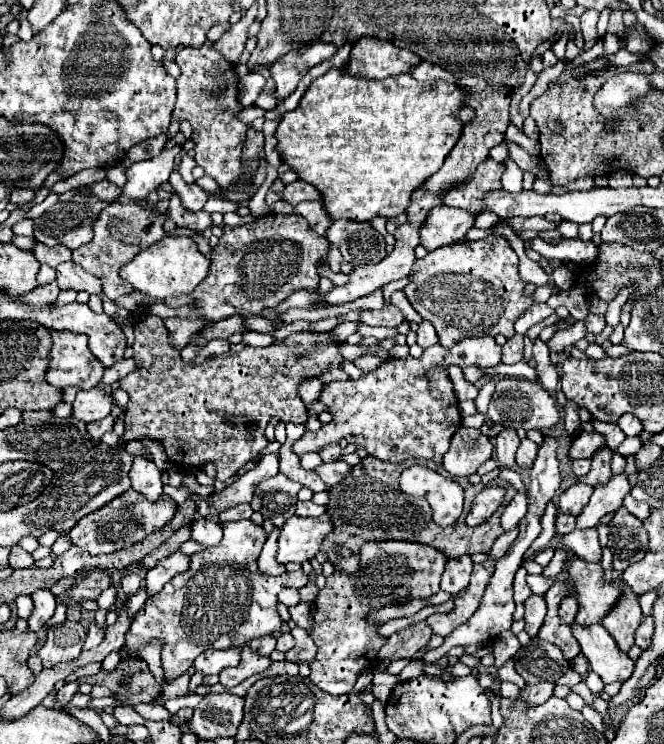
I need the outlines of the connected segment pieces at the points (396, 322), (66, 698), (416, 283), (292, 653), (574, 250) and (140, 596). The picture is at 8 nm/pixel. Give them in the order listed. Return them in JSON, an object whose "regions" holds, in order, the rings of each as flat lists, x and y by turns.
{"regions":[[[386,304,380,310,362,310,358,322,368,324,368,326,396,328,396,326,400,326,404,322,404,314,394,304]],[[78,682,64,684,64,686,56,692,56,700,60,702,60,706,64,706,64,704,68,704,68,702,70,702,70,698,72,698,76,692,78,692]],[[490,234,486,240,478,242,458,242,450,244,444,248,438,248,434,252,428,252,426,258,414,262,414,270,410,274,410,284,404,288,404,294,412,308,428,322,434,324,440,344,444,348,452,348,458,344,462,338,472,338,478,334,502,334,506,338,514,336,514,322,526,312,534,298,524,294,526,282,518,274,518,256,510,248,510,244,500,238]],[[294,628,292,636,296,640,296,646,286,652,286,660,296,662,296,664,298,662,312,662,316,656,316,646,314,646,312,638,308,636,308,632,302,628]],[[537,237,531,242,531,248,548,259,572,261,580,266,592,264,597,256,595,243,581,239,563,239,559,244,553,245]],[[140,588,134,596,130,596,130,598,128,598,128,602,126,602,126,604,130,606,130,608,128,608,128,614,130,614,130,612,140,610,140,608,144,606,144,602,148,600,148,596,150,596,150,594,148,594,148,590,146,590,146,588]]]}

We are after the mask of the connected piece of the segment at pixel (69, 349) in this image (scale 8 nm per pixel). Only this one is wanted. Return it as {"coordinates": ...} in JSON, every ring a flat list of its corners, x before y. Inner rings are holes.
{"coordinates":[[56,332,52,334,52,348,50,348,50,364,46,370,46,382,64,390,68,386,76,386,80,390,94,388,104,368,94,358,94,354,88,348,86,334,76,332]]}

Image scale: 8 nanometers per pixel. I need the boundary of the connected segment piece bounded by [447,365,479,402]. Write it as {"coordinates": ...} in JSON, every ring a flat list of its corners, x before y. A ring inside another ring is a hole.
{"coordinates":[[451,365,448,367,447,372,454,384,454,391,459,402,476,399,478,389,474,384,465,380,459,366]]}

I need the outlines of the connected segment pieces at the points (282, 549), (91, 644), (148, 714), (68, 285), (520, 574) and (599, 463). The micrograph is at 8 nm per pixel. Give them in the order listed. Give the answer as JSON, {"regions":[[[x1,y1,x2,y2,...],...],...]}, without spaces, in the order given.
{"regions":[[[322,514,318,518,300,518,292,516,284,526,278,538,278,562,306,562,316,556,322,540,332,530,330,514]],[[90,622,90,626,88,626,88,636,86,636,86,642,84,642,84,650,96,648,96,646,104,640,104,634,106,634,106,628,98,626,96,622]],[[155,703,138,704,134,706,134,709,146,720,161,721,171,718,164,706]],[[62,262,56,266,56,276,58,276,58,288,60,290,84,290,88,294,102,294,102,282,88,274,82,266,76,262]],[[520,568,516,572,516,578,514,578,514,602,524,602,532,594,528,584,526,584,526,574,528,572,524,568]],[[610,448,598,450,594,454,594,458,592,458,592,470,586,476,578,478,578,480,584,482,584,484,590,484,590,486,606,484,612,478,612,472,610,472,610,456,612,456]]]}

